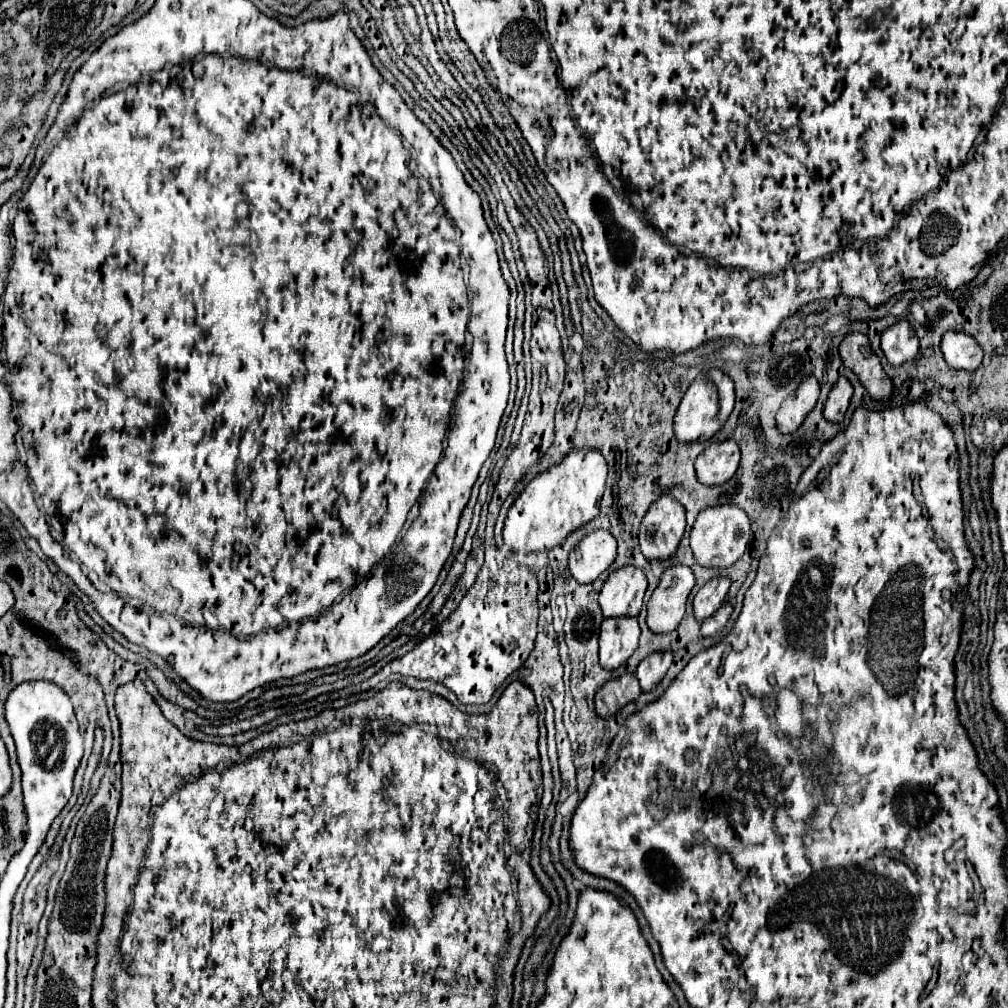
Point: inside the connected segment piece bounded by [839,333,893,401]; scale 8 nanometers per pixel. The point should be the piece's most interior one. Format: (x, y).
(855, 350)

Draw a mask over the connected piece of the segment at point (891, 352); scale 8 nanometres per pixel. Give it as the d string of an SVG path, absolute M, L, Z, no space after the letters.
M899 321L887 327L881 335L881 349L893 367L901 367L905 361L913 361L919 355L919 339L909 321Z

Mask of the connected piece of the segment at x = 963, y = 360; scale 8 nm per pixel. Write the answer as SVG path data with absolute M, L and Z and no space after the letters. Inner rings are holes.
M955 331L943 335L941 351L951 369L965 369L969 373L975 373L983 361L981 347L969 335L961 335Z

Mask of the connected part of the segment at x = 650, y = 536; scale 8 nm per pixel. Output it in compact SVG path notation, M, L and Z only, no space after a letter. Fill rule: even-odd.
M663 495L647 511L641 531L639 547L649 561L667 561L675 555L685 533L685 509L669 495Z

